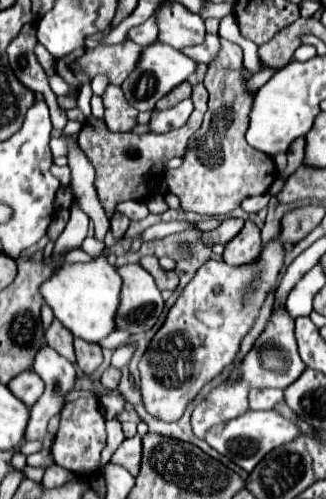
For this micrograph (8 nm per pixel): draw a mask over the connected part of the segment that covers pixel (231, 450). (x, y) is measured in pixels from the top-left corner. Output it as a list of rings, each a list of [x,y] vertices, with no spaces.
[[[248,410],[240,418],[228,420],[224,424],[220,424],[220,426],[212,426],[212,430],[208,430],[208,434],[204,436],[204,440],[216,452],[220,452],[222,456],[230,458],[236,466],[240,466],[242,470],[250,472],[272,448],[282,446],[282,444],[294,440],[298,434],[300,434],[298,426],[292,424],[290,420],[286,420],[284,416],[280,416],[274,410],[260,410],[260,412]]]

